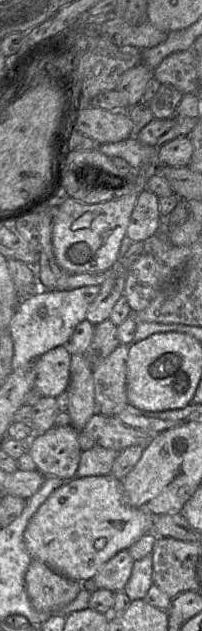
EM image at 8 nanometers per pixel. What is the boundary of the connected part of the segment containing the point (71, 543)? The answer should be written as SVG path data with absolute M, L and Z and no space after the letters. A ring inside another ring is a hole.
M109 475L74 477L57 488L40 506L24 532L26 548L38 559L67 578L84 582L122 550L127 550L143 535L152 533L155 515L147 509L129 505L124 498L121 480Z

